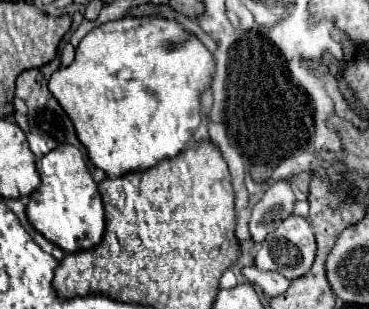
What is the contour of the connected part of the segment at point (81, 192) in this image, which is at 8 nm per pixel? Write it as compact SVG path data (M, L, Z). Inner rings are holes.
M62 144L40 158L36 168L42 184L30 194L30 202L26 206L30 224L64 252L94 248L104 234L104 206L82 152L70 144Z

